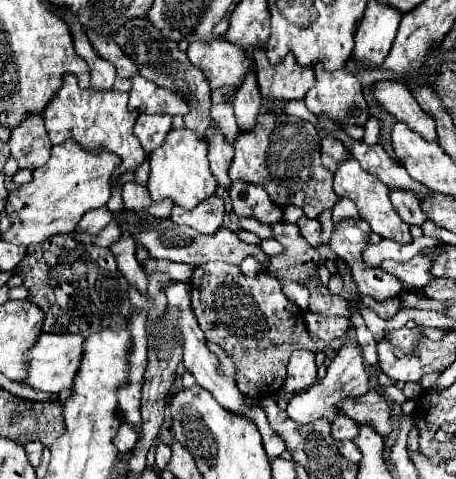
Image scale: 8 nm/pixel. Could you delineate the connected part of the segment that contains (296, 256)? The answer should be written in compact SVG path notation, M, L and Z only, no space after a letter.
M280 221L272 227L272 237L282 243L284 251L270 257L268 273L278 281L306 281L314 277L322 265L318 249L314 249L300 233L296 223Z

